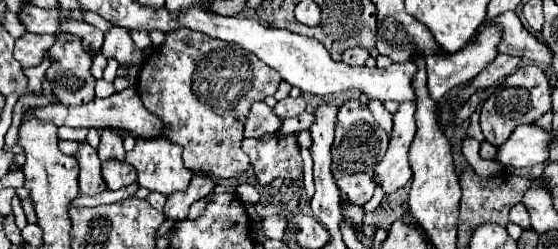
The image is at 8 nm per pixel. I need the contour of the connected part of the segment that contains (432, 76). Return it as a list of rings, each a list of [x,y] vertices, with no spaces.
[[[486,23],[480,27],[476,41],[468,43],[464,49],[460,49],[460,53],[454,53],[452,57],[440,57],[440,55],[430,55],[426,57],[426,65],[428,65],[428,91],[430,97],[434,101],[440,101],[444,95],[448,95],[454,87],[464,85],[468,81],[472,81],[482,69],[484,65],[490,65],[496,57],[498,57],[498,43],[502,39],[502,31],[500,25],[496,23]]]

